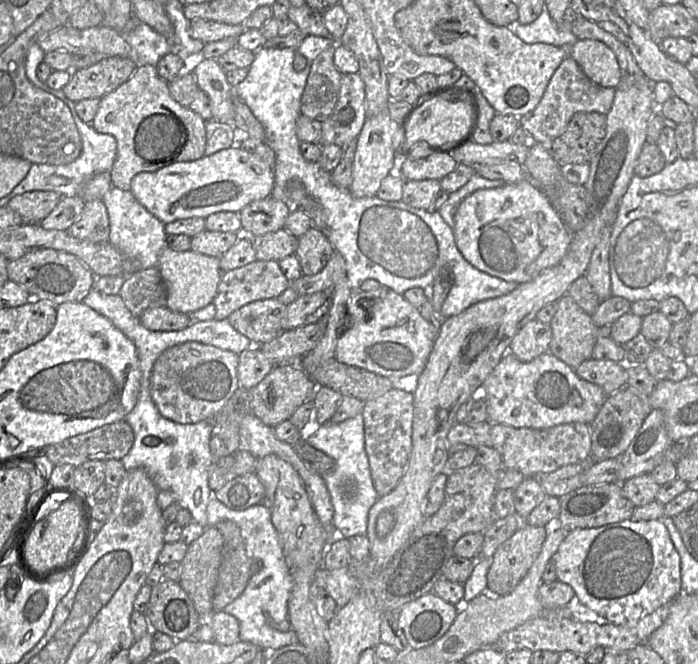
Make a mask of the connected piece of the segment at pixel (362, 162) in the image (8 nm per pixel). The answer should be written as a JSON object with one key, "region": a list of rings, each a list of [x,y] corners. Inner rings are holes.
{"region":[[[388,107],[367,118],[357,137],[357,149],[353,159],[353,180],[349,187],[353,196],[377,195],[382,181],[390,174],[396,163],[397,150],[399,149],[396,133],[397,121],[391,117]]]}

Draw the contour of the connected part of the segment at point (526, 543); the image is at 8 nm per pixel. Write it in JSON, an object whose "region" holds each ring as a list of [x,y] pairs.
{"region":[[[523,523],[494,553],[487,587],[499,596],[511,593],[532,566],[550,528]]]}

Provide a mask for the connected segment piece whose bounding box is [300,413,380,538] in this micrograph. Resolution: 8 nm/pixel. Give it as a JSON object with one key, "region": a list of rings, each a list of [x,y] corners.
{"region":[[[362,413],[340,423],[325,423],[303,427],[301,437],[314,448],[330,456],[335,464],[331,472],[322,475],[334,508],[333,526],[337,537],[350,538],[366,535],[370,508],[380,497],[371,478],[369,461],[364,447],[364,420]]]}

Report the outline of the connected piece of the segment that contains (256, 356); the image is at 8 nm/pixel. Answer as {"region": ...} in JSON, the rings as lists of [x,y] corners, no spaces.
{"region":[[[259,346],[240,352],[237,366],[238,387],[251,389],[273,368],[274,365],[264,356]]]}

